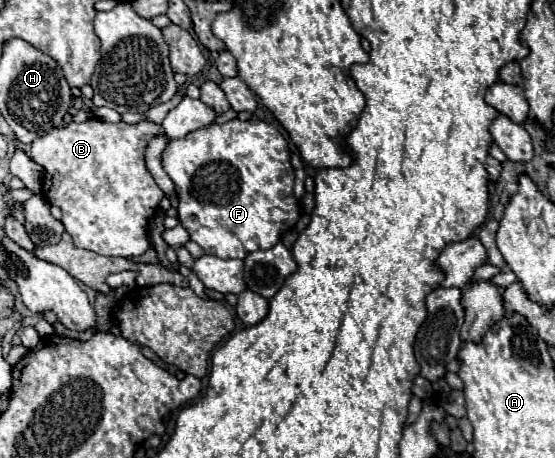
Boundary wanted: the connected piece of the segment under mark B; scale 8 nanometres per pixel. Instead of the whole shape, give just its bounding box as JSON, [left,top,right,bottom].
[32,118,164,258]

